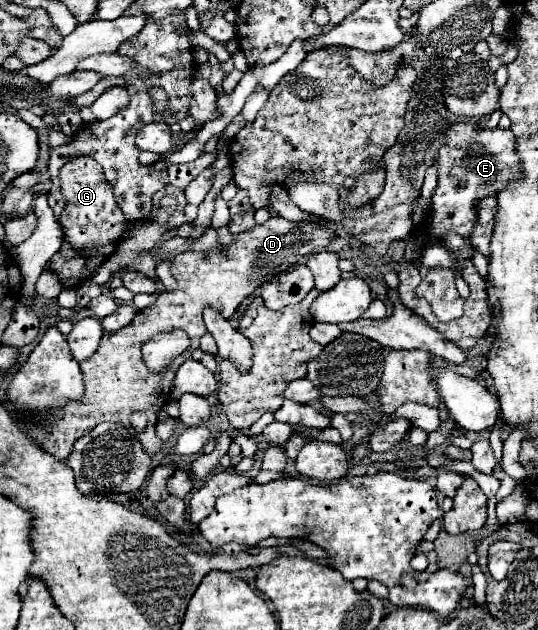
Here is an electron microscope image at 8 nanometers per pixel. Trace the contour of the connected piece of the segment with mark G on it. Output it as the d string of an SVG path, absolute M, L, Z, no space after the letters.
M77 156L69 160L61 172L61 194L65 198L65 208L59 218L63 228L63 246L61 250L49 260L47 270L57 272L65 286L79 286L87 276L91 276L103 260L115 250L121 236L125 234L125 218L115 202L113 186L107 182L101 166L89 156Z

